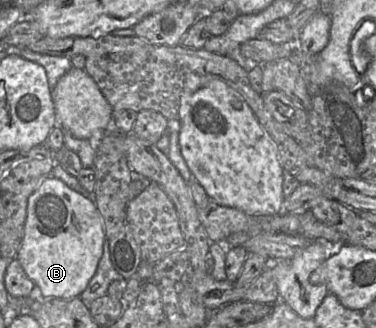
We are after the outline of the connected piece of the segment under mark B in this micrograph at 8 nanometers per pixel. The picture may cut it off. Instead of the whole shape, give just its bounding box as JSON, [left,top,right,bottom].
[16,178,104,299]

